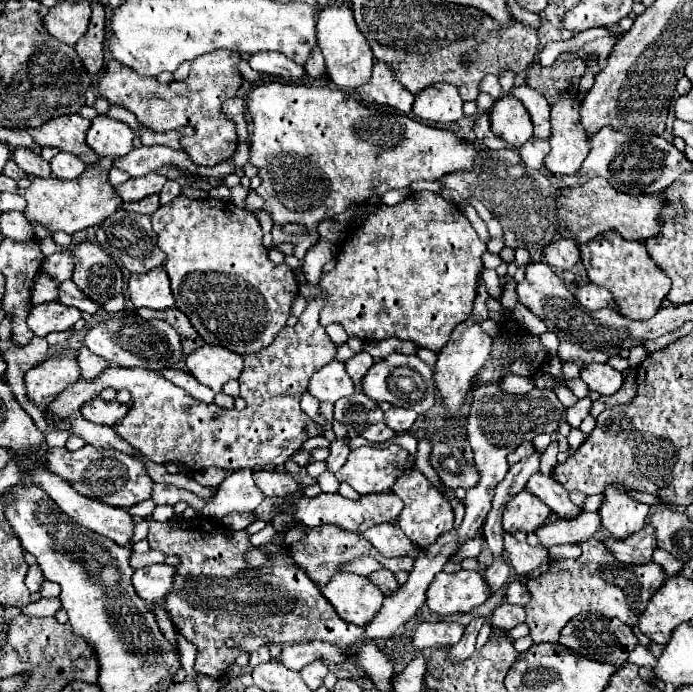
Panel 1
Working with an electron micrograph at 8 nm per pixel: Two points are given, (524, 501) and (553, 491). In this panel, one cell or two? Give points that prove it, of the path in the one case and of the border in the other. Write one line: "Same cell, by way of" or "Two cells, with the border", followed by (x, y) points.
Two cells, with the border (526, 489), (529, 492), (531, 492), (531, 494), (537, 496), (538, 499), (541, 499), (542, 503), (545, 503), (546, 507), (550, 508), (550, 511)

